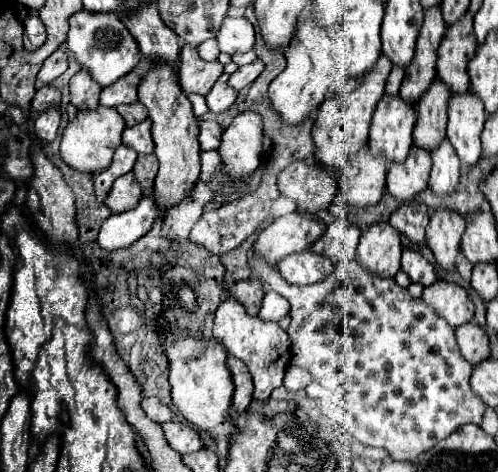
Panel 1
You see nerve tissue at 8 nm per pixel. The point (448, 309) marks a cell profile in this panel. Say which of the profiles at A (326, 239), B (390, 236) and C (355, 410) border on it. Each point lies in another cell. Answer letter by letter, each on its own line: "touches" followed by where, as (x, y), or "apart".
A: apart
B: apart
C: touches (437, 313)

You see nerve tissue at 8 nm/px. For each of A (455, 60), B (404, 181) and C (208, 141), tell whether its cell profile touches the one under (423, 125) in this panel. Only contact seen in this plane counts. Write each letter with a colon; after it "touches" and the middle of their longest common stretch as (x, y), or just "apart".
A: touches (444, 84)
B: touches (421, 148)
C: apart

